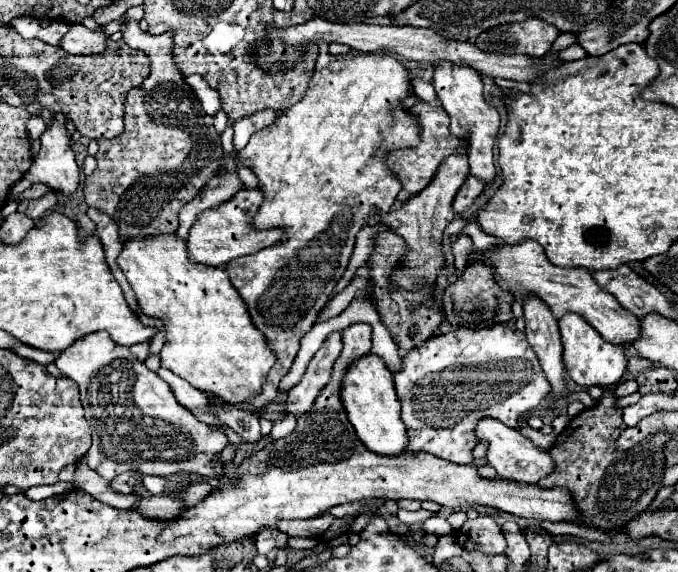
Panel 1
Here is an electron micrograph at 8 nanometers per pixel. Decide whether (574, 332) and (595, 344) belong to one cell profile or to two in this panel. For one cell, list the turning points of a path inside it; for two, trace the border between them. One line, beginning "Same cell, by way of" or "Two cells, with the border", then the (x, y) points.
Same cell, by way of (574, 343), (589, 351)

